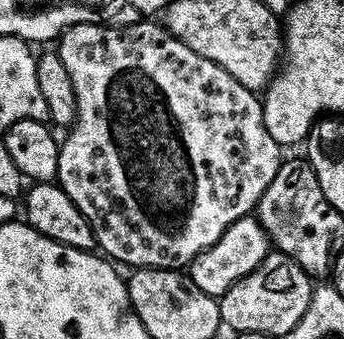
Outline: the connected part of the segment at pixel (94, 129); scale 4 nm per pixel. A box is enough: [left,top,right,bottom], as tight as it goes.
[55,21,283,270]

